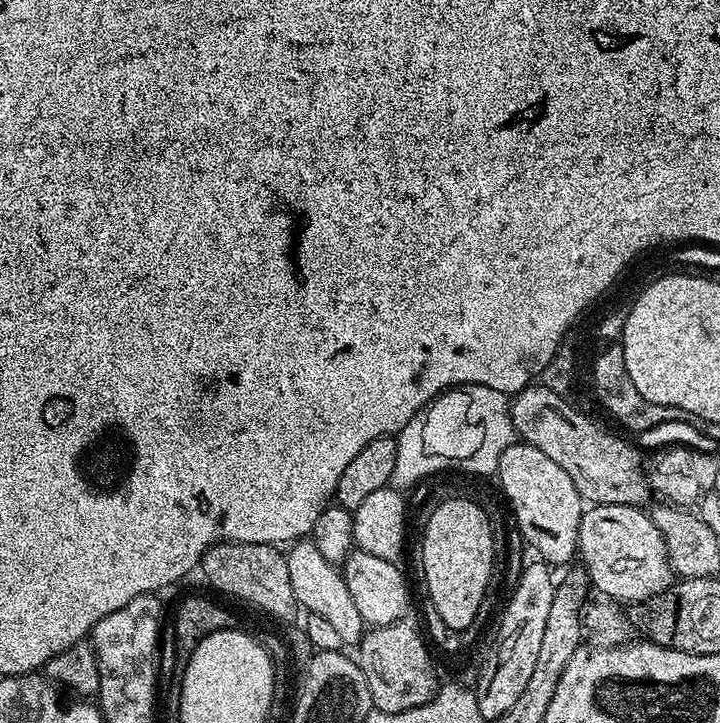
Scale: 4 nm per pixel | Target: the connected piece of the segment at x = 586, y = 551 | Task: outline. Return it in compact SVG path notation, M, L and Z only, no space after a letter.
M597 504L585 507L578 526L578 560L588 573L591 587L595 591L597 588L601 597L613 602L648 602L667 591L674 583L666 542L651 515L635 504Z

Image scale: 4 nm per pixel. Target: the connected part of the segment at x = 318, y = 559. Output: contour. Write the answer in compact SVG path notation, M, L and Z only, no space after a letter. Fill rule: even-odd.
M301 538L291 545L286 552L288 558L288 566L290 568L290 590L294 590L294 598L297 605L301 609L309 608L307 611L313 616L322 618L327 624L332 625L332 629L343 638L345 645L359 645L360 640L366 631L366 625L362 614L358 614L358 609L354 603L353 596L344 581L344 573L339 567L330 562L326 562L326 558L322 558L322 554L318 554L318 546L314 546L311 539Z

